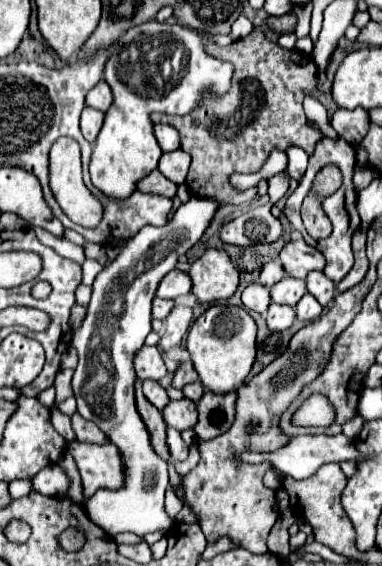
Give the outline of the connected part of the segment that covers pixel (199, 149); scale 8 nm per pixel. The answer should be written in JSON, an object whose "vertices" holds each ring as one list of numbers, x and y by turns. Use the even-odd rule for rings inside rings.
{"vertices":[[255,28,249,36,235,40,231,46,219,48,219,46,207,46,215,58,227,60,235,66,233,74,233,86,223,98,213,98,203,106,203,110,195,110,195,114,189,116,167,116,167,114,151,114,151,120,171,124,173,128,179,130,181,136,181,148,191,154,191,168,187,174,187,188,195,196,205,196,205,198,215,198,227,204,241,204,247,202,255,196,255,192,243,192,237,194,231,184,229,184,229,174,231,172,259,172,261,166,267,162,269,154,273,148,287,152,291,146,299,146,307,152,307,156,313,156,317,142,323,138,321,130,315,130,307,126,307,118,303,112,303,100,309,92,317,90,317,66,311,56,297,52,297,50,283,50,277,46,277,42,265,40,263,32]]}

